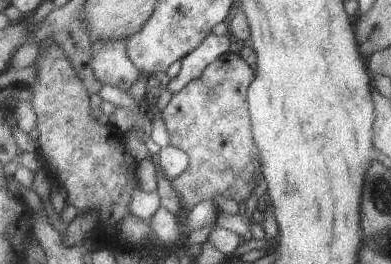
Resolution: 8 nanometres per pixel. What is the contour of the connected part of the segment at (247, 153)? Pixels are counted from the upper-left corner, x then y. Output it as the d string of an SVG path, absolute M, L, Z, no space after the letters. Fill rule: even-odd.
M222 53L216 60L213 60L202 70L202 74L198 78L191 80L183 86L179 91L172 93L169 102L161 111L161 116L163 118L163 123L167 133L169 134L169 145L176 147L177 149L183 150L188 155L188 166L180 173L178 176L172 177L169 179L171 185L174 187L174 190L178 193L179 196L179 205L181 210L184 212L184 216L198 204L201 200L208 200L208 202L212 202L212 204L216 208L216 212L221 212L220 208L217 207L215 202L213 202L213 198L216 196L222 196L222 198L229 198L232 200L238 201L245 201L250 193L253 192L252 189L256 186L256 176L259 168L259 150L255 147L252 135L251 135L251 124L249 121L249 112L247 109L247 102L246 102L246 93L248 85L253 81L255 77L254 68L251 67L249 64L244 61L238 54L235 53Z

